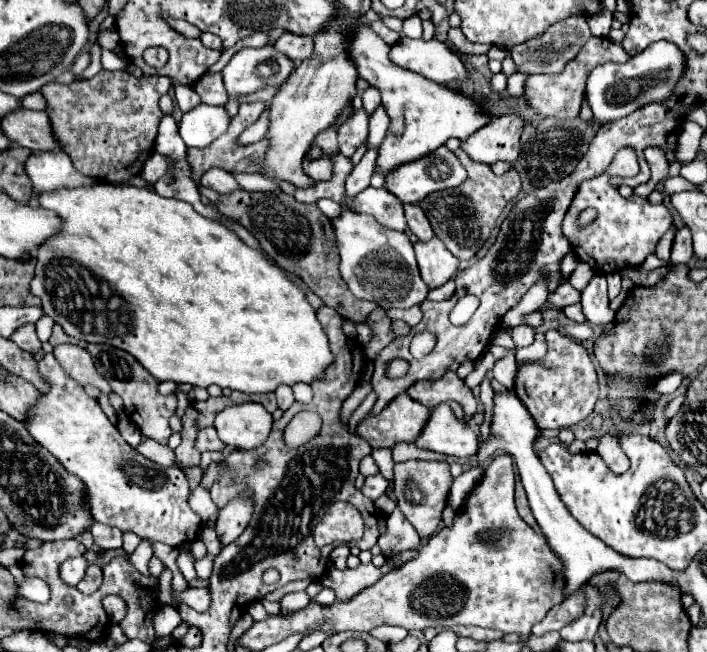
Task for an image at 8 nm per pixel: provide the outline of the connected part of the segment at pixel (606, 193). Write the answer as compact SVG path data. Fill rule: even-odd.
M630 148L620 150L604 176L598 176L596 180L584 182L580 186L580 192L576 200L572 202L572 208L568 210L568 216L564 218L564 234L568 240L572 240L572 250L576 256L592 266L596 274L610 274L620 272L626 268L636 268L644 262L648 254L654 252L658 240L670 230L672 216L664 204L652 206L646 198L632 194L630 198L622 198L618 188L610 184L612 176L636 176L638 174L638 162L636 154L632 154ZM584 208L596 208L598 216L588 226L578 226L578 216Z

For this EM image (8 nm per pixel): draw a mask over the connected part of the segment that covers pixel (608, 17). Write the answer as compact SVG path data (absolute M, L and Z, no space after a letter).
M604 8L604 16L592 16L592 20L588 20L592 36L608 36L610 22L612 22L612 12L608 12L606 8Z

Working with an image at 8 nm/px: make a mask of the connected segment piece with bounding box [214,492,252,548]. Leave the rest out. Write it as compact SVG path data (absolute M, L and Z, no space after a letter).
M246 492L220 510L220 516L216 520L214 530L218 534L222 548L232 544L244 532L244 528L248 526L248 520L250 520L250 514L252 514L252 502L250 502L248 496L250 494Z

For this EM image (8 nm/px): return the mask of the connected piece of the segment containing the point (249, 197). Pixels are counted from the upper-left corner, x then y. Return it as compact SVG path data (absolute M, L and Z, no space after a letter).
M240 190L240 192L232 192L232 196L220 196L220 204L216 208L224 216L234 216L236 220L240 220L240 224L258 238L262 248L278 262L278 266L282 266L288 272L298 274L314 290L314 294L320 296L326 306L334 308L342 318L348 318L348 320L354 320L354 322L365 322L368 314L379 307L372 301L356 300L348 292L348 286L344 284L344 280L340 276L340 254L338 254L338 248L336 248L336 242L334 242L332 222L330 222L328 216L324 216L316 208L316 204L302 204L290 194L274 194L274 192L260 194L260 192Z

